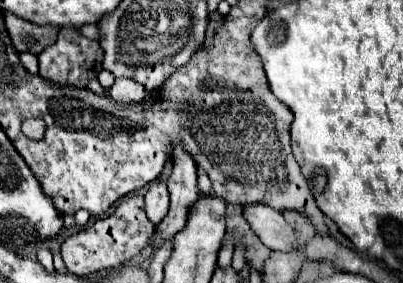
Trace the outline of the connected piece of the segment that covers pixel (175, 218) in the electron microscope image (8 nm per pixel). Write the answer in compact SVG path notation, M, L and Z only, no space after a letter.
M175 148L173 150L173 172L167 180L167 188L171 194L171 208L165 220L155 226L155 238L153 242L141 252L141 256L129 260L133 264L145 264L149 260L149 252L155 250L151 246L159 246L163 238L175 236L181 232L187 224L187 216L191 206L199 200L199 188L197 188L197 166L193 164L191 156L185 154L185 150Z

